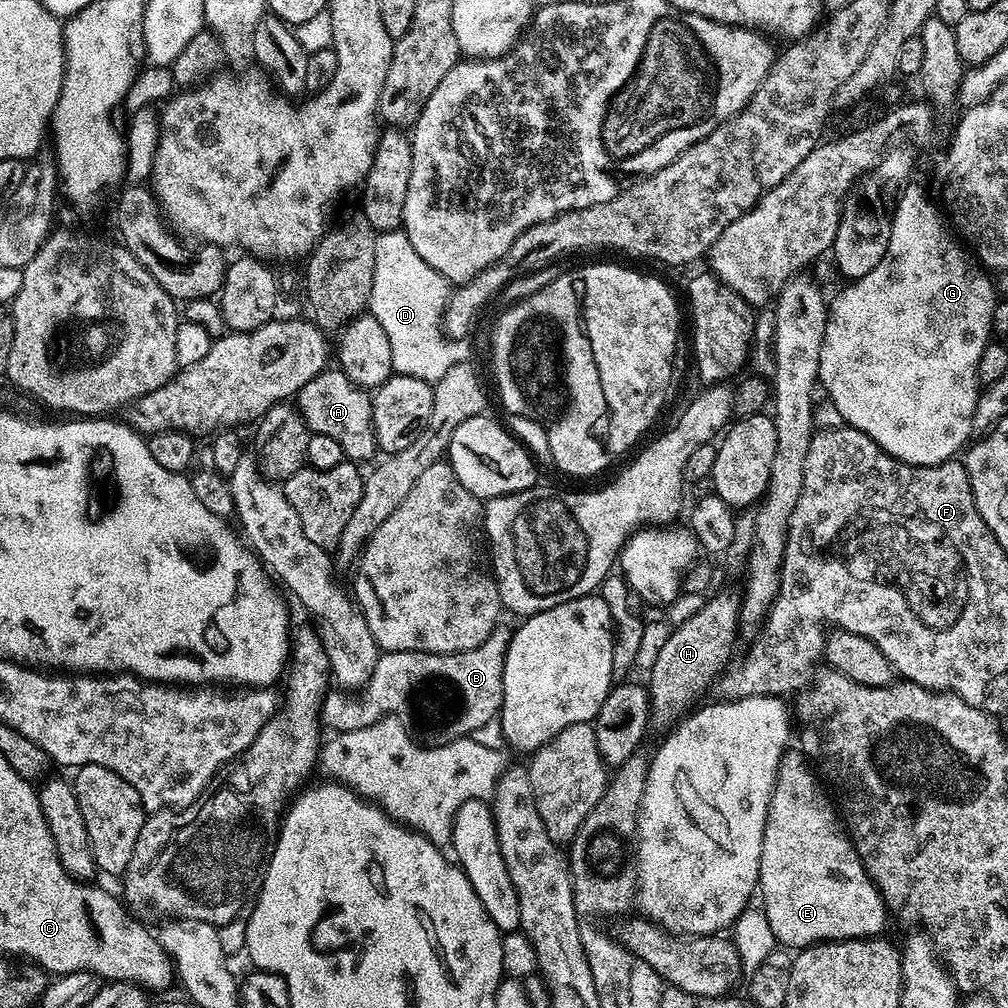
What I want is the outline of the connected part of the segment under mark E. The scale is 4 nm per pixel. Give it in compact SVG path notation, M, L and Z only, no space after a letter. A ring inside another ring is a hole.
M789 750L784 753L770 798L766 830L762 834L758 896L764 899L762 910L770 922L770 930L774 930L777 945L785 944L791 950L809 948L812 944L823 944L829 940L876 938L883 933L880 931L884 923L890 920L890 913L884 906L880 891L876 889L876 883L868 877L852 844L852 837L838 819L833 797L826 788L824 793L823 787L821 777L810 767L803 751Z

